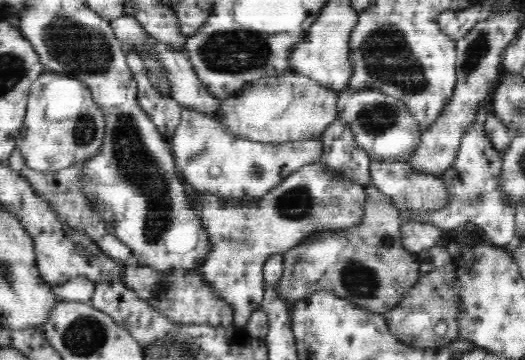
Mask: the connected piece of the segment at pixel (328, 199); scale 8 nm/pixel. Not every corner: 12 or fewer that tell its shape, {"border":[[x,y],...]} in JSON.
{"border":[[304,165],[260,209],[189,195],[203,271],[243,332],[265,262],[358,228],[365,186]]}

